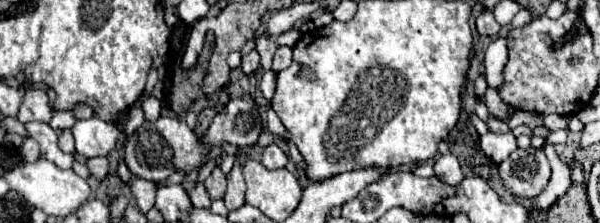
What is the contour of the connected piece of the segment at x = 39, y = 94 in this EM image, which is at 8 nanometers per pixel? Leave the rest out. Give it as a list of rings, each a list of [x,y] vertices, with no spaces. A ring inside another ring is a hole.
[[[25,87],[25,95],[23,95],[23,105],[19,109],[17,119],[23,123],[29,121],[41,121],[41,123],[49,123],[53,117],[53,107],[49,105],[49,97],[43,89],[33,89],[33,87]]]

